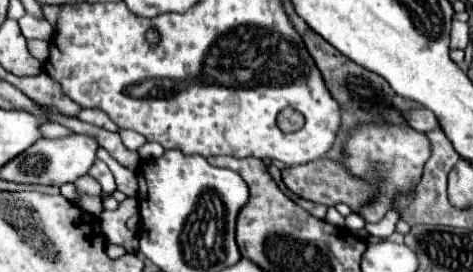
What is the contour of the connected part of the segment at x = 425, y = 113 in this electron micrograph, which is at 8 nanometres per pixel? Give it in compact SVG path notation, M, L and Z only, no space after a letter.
M412 109L404 117L408 119L408 125L420 133L428 133L428 131L440 127L438 119L434 117L434 113L430 113L430 109Z

